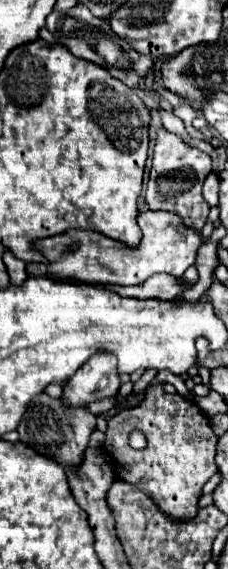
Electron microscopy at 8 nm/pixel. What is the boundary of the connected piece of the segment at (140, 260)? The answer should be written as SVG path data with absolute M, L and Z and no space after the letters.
M143 210L139 212L139 228L143 238L137 248L129 248L123 242L111 240L109 236L91 230L67 230L51 238L35 240L33 248L43 254L45 262L27 264L27 274L45 278L75 278L91 284L139 284L161 272L183 276L183 272L195 264L195 254L201 246L201 234L195 234L195 230L183 230L175 214Z

